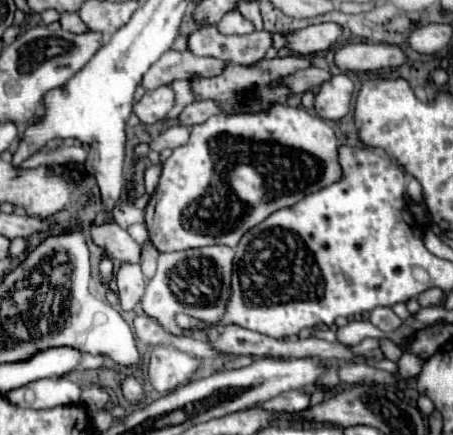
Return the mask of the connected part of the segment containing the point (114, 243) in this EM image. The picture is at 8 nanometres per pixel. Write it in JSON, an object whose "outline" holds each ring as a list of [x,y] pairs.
{"outline":[[[92,223],[90,233],[92,233],[92,241],[114,259],[122,263],[140,263],[142,245],[132,241],[126,229],[118,227],[116,223],[100,223],[100,225]]]}

